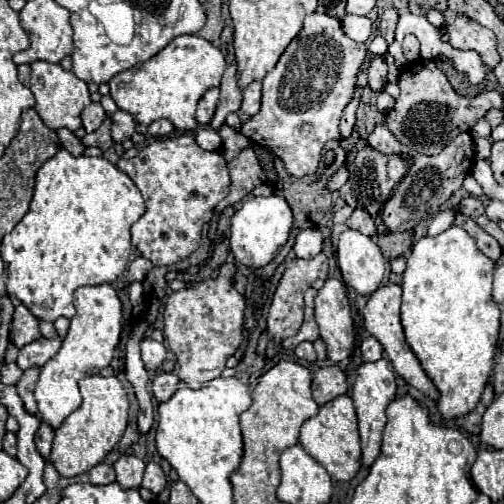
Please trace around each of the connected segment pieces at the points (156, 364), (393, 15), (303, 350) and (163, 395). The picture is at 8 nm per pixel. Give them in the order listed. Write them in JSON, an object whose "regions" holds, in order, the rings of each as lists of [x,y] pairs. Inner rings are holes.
{"regions":[[[[145,337],[141,341],[141,359],[149,371],[157,371],[161,367],[161,363],[165,361],[165,353],[167,351],[165,351],[163,343],[159,343],[151,337]]],[[[389,7],[383,11],[381,15],[381,35],[385,37],[385,41],[391,45],[393,41],[393,33],[395,33],[395,27],[397,27],[397,19],[399,19],[399,11],[395,7]]],[[[309,341],[299,343],[297,349],[295,349],[295,355],[297,355],[301,361],[309,361],[309,363],[317,361],[317,355],[315,355],[315,349],[313,349],[313,343],[309,343]]],[[[161,371],[159,375],[153,377],[153,383],[151,383],[151,385],[153,385],[153,393],[155,393],[157,401],[167,401],[167,399],[171,399],[171,395],[177,391],[179,379],[177,379],[177,375],[173,375],[173,373]]]]}

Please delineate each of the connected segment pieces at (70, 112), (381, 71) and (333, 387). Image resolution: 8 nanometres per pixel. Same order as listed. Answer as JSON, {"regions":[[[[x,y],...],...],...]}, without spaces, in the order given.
{"regions":[[[[35,61],[31,63],[31,93],[35,95],[35,111],[43,119],[43,123],[51,129],[67,127],[69,131],[75,131],[81,127],[79,113],[91,105],[87,83],[77,79],[71,71],[63,69],[61,65],[49,63],[49,61]]],[[[381,55],[373,57],[369,61],[369,69],[367,69],[367,79],[369,79],[371,91],[383,91],[385,75],[387,75],[387,63],[385,63],[385,59]]],[[[337,365],[321,367],[313,373],[313,399],[321,407],[327,401],[347,393],[347,379],[345,373]]]]}

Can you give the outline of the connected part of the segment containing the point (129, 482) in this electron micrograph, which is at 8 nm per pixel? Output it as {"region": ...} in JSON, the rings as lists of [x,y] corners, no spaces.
{"region":[[[121,455],[115,463],[113,469],[117,473],[117,483],[123,489],[131,487],[141,487],[141,477],[145,471],[145,461],[135,457],[135,455]]]}

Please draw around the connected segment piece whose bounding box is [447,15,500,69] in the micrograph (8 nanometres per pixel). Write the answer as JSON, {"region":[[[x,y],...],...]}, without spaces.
{"region":[[[459,15],[453,23],[447,25],[447,35],[449,43],[457,49],[477,49],[491,69],[499,63],[500,55],[493,31],[479,25],[477,21]]]}

